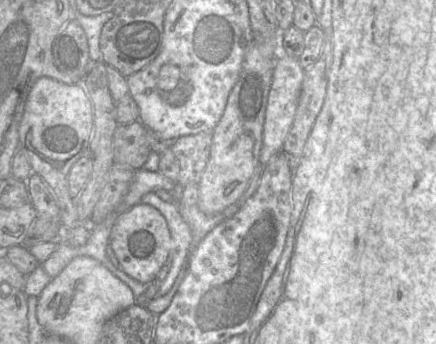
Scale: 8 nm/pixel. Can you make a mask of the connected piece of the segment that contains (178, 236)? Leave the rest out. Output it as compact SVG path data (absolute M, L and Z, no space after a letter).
M155 192L146 193L141 203L156 208L165 218L172 238L171 267L165 279L161 282L156 297L164 296L169 292L178 274L187 264L192 242L192 234L188 224L183 219L177 205L170 204L158 197Z

